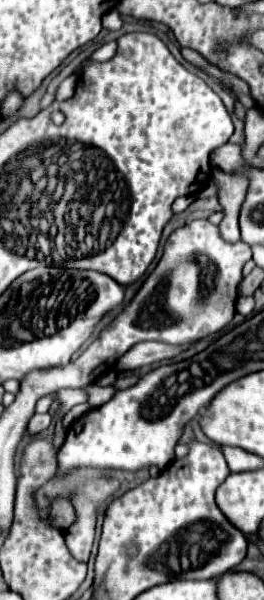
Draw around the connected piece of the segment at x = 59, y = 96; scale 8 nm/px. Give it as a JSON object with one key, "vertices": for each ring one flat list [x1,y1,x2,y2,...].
{"vertices":[[75,75,67,77,67,79,59,85,59,89,57,89,57,93,55,93,55,99,57,99,57,101,65,101,65,99,69,99,69,97,73,95,75,81,77,81,77,77,75,77]]}

